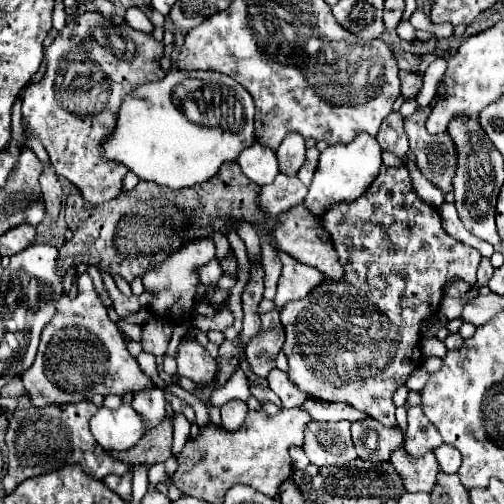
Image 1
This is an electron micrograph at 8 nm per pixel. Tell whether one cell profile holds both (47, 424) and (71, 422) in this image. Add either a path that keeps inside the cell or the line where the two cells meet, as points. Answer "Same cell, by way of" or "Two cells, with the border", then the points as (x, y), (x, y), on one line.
Same cell, by way of (59, 427)

